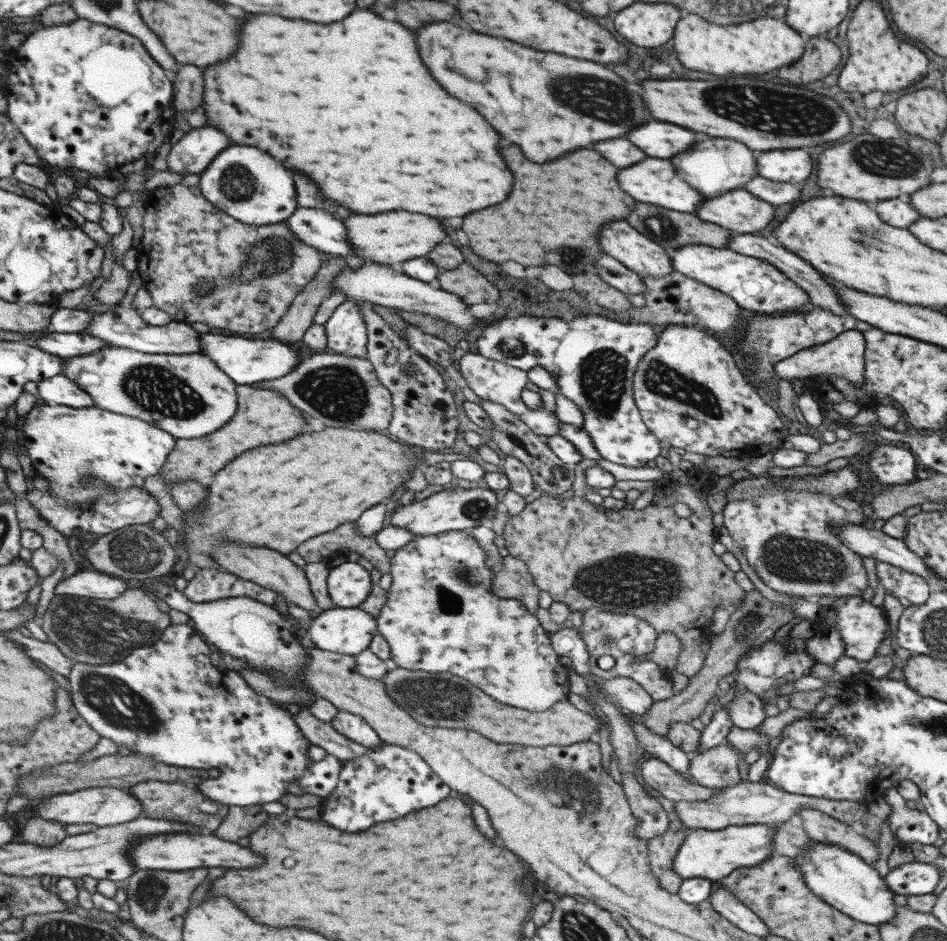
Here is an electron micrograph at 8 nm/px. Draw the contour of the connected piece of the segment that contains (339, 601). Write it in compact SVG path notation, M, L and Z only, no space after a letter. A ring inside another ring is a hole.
M346 561L329 569L327 590L338 608L356 608L370 595L374 585L370 572L357 562Z

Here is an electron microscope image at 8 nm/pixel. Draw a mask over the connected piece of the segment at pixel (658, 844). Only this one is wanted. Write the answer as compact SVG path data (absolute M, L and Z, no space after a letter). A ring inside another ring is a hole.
M667 829L663 835L647 839L650 870L664 890L677 894L683 879L671 868L673 858L685 837L684 829Z

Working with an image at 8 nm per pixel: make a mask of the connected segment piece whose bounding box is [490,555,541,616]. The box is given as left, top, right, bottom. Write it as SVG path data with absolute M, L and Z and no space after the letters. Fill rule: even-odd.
M511 555L503 558L502 566L493 577L490 592L498 598L518 599L536 616L541 591L537 588L529 568L522 560Z

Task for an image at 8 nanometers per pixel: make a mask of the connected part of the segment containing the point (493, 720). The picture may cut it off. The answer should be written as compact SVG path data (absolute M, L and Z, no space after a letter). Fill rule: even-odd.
M392 666L382 681L390 698L416 722L430 727L472 730L498 744L570 746L588 741L600 728L591 714L578 710L566 697L548 710L536 712L497 701L452 673L427 673Z

